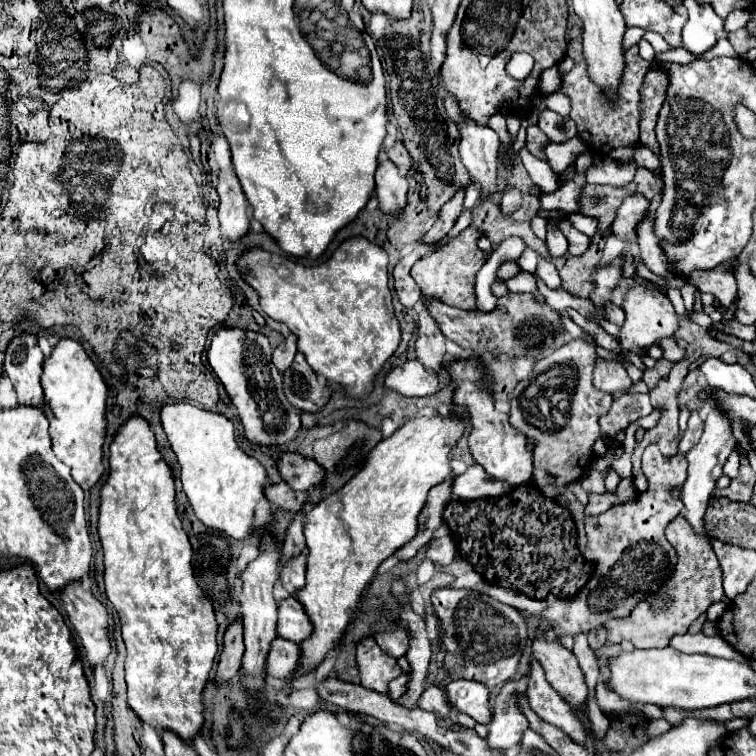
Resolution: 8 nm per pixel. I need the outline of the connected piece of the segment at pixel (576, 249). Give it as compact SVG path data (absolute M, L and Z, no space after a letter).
M561 220L561 222L559 222L559 230L565 234L565 238L567 238L567 242L569 242L569 252L571 252L573 256L579 256L579 254L583 254L583 252L589 248L591 238L585 236L583 232L575 230L569 220Z

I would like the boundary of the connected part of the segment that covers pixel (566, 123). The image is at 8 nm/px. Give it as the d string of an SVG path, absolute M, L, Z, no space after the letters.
M543 110L537 126L549 136L551 142L565 142L567 138L577 136L577 124L569 116L561 116L553 110Z

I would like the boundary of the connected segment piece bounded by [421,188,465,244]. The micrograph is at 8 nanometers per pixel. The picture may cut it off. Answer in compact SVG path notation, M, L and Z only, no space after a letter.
M459 188L455 192L455 196L441 208L435 224L431 226L431 230L421 238L421 244L435 244L443 238L449 236L451 228L455 226L459 214L463 212L463 200L465 200L465 188Z

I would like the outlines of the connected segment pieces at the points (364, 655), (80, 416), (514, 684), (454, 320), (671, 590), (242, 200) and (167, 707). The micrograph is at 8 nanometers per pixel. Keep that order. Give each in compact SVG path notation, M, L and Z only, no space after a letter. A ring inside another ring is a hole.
M365 636L357 644L357 666L361 674L361 684L375 692L387 692L387 684L401 674L401 666L395 658L385 656L385 652L375 644L371 636Z
M61 338L51 356L43 362L41 386L45 390L43 406L51 422L49 434L53 440L53 452L61 462L71 468L73 480L83 490L91 490L103 476L103 438L107 406L107 386L103 382L103 376L79 342L71 338Z
M527 676L503 684L501 692L497 694L487 736L487 746L491 750L509 752L519 744L523 728L529 726L527 718L517 708L517 694L525 692L525 688L527 688Z
M507 294L499 298L499 304L493 312L479 312L479 310L465 311L455 307L435 302L435 298L427 296L425 304L429 308L429 314L439 324L439 330L445 338L453 340L461 348L473 350L481 356L493 354L493 356L507 356L507 358L521 358L527 354L535 354L537 350L545 348L553 340L553 332L561 328L557 314L549 306L533 304L531 294ZM555 320L555 324L551 324Z
M677 516L665 530L667 540L677 550L677 566L675 576L653 596L649 596L645 602L637 604L637 608L629 614L629 618L611 620L605 624L609 632L609 640L619 644L623 640L629 640L635 644L635 648L663 648L669 644L669 638L675 634L685 634L691 622L707 612L707 608L713 602L723 600L723 586L721 586L721 568L717 562L717 556L713 548L707 544L707 540L699 540L691 528L687 528L687 520L683 516Z
M233 168L219 172L219 222L227 240L235 240L249 228L247 198Z
M131 416L119 426L109 446L109 476L101 486L97 528L105 560L105 594L119 614L127 646L125 680L129 706L153 728L169 728L185 742L191 742L203 724L201 692L217 654L217 622L211 602L193 576L191 544L177 516L173 470L157 450L155 434L143 416Z

